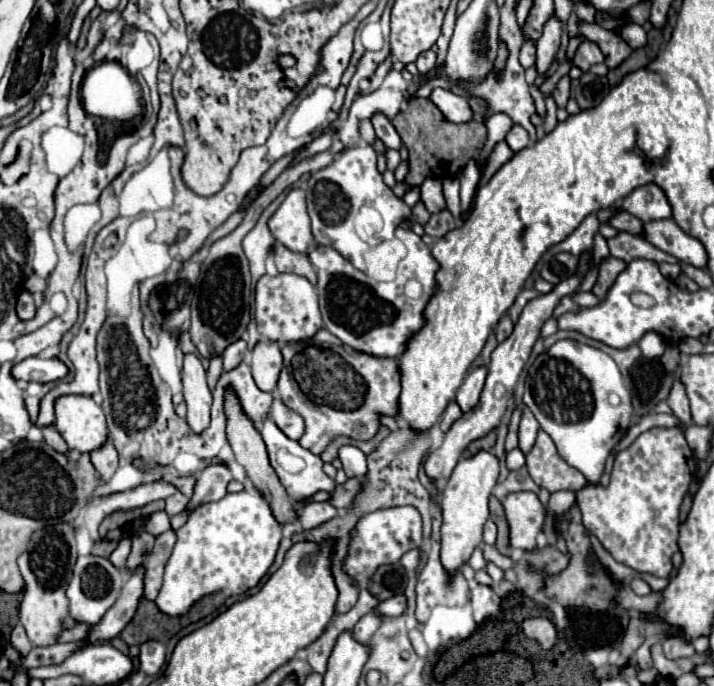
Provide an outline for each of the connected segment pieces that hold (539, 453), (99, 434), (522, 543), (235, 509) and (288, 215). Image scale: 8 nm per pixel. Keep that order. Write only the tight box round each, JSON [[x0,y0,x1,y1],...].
[[526,430,588,492],[56,396,110,454],[504,492,546,550],[156,488,282,616],[268,190,314,254]]

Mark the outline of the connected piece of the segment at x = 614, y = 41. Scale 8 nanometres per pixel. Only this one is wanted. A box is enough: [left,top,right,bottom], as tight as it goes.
[580,22,632,68]

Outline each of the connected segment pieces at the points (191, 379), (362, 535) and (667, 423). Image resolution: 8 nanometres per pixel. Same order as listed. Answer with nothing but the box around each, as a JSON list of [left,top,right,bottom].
[[184,354,212,432],[342,506,422,586],[614,414,678,452]]

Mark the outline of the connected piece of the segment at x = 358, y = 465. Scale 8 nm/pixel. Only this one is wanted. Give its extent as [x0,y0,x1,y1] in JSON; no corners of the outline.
[340,446,368,478]

